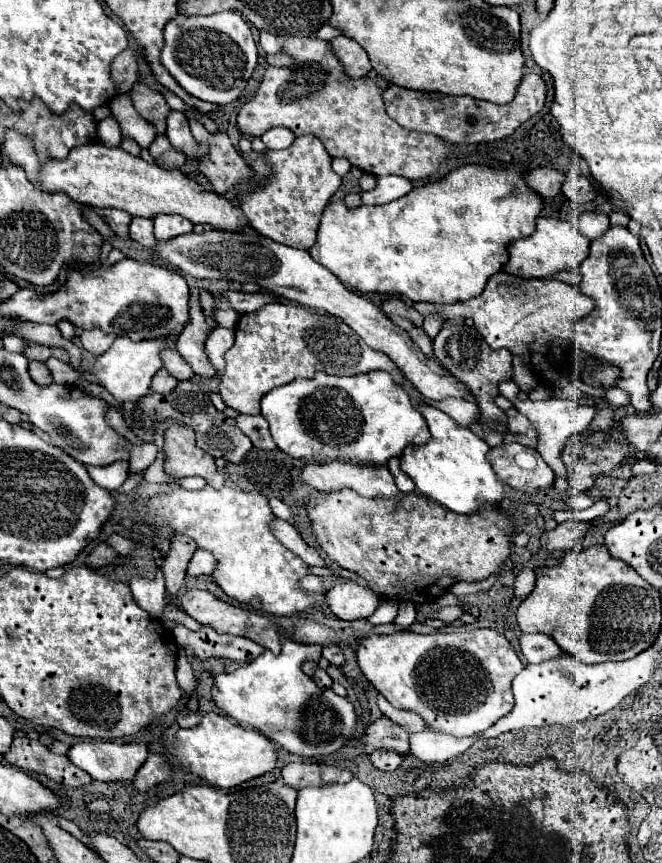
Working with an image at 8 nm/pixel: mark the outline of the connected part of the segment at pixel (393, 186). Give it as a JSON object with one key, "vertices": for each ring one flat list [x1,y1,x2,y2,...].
{"vertices":[[385,175,385,177,379,177,377,189,361,193,361,201,363,205,385,205,385,203,391,203,393,199,399,199,401,195,407,195,411,189,413,187,409,179,399,175]]}

